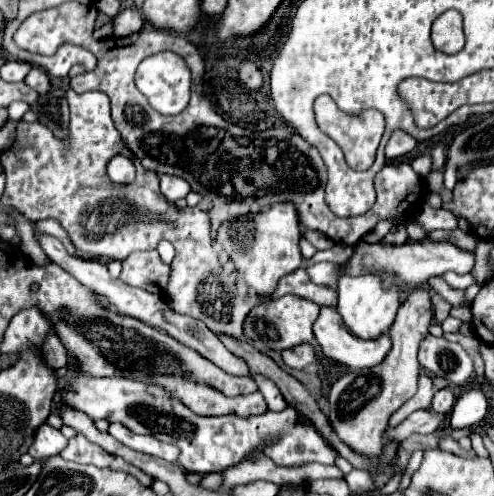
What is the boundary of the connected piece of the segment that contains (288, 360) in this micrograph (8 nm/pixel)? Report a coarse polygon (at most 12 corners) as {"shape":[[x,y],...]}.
{"shape":[[303,343],[281,353],[291,369],[305,369],[315,361],[315,351]]}

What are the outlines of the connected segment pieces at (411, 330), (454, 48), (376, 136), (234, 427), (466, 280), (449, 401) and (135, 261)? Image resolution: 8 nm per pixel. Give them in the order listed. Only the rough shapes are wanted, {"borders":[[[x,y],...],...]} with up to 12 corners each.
{"borders":[[[415,289],[389,329],[391,351],[343,375],[329,421],[351,449],[383,451],[389,417],[417,391],[433,319]],[[445,11],[431,27],[431,41],[443,53],[463,49],[463,19]],[[329,95],[314,102],[319,127],[353,169],[373,164],[385,131],[381,111],[339,111]],[[71,377],[65,405],[181,449],[205,475],[261,451],[281,467],[339,453],[287,407],[203,417],[165,387]],[[447,273],[443,279],[455,289],[467,289],[475,285],[471,273],[457,275]],[[449,389],[435,391],[431,409],[449,415],[455,395]],[[157,251],[131,253],[121,279],[165,295],[171,269]]]}

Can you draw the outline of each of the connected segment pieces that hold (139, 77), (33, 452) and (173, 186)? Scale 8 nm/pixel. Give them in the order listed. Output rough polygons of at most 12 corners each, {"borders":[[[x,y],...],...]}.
{"borders":[[[175,53],[147,57],[137,89],[163,115],[189,103],[191,73]],[[43,423],[29,447],[33,459],[59,455],[67,445],[63,433]],[[161,175],[161,193],[169,201],[183,199],[191,191],[181,177]]]}

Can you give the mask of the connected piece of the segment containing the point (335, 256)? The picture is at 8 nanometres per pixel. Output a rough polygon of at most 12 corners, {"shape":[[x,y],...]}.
{"shape":[[333,245],[317,251],[309,263],[343,263],[351,257],[353,247]]}

